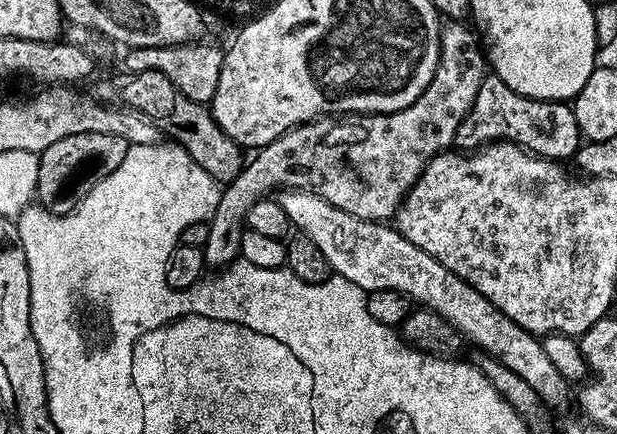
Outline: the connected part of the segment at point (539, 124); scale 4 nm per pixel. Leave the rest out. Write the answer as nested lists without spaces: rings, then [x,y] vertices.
[[[488,74],[482,86],[478,86],[478,98],[474,98],[474,106],[466,114],[454,144],[460,150],[475,150],[498,140],[518,144],[535,155],[557,162],[567,161],[567,156],[575,157],[582,143],[576,109],[571,103],[523,96],[510,90],[502,78]]]

